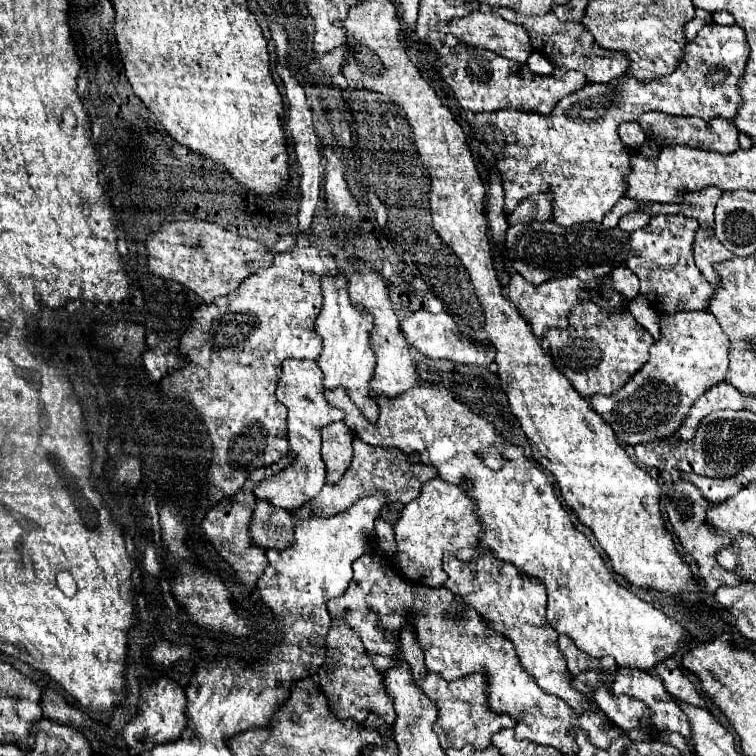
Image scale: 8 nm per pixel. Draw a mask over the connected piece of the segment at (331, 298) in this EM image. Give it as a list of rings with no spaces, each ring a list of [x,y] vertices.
[[[344,273],[322,277],[324,305],[316,319],[316,333],[322,337],[322,355],[318,357],[318,367],[324,373],[324,387],[344,387],[348,389],[352,401],[368,415],[370,421],[378,417],[376,399],[370,395],[370,381],[376,369],[376,355],[372,351],[370,335],[374,319],[366,309],[358,309],[348,295],[348,277]]]

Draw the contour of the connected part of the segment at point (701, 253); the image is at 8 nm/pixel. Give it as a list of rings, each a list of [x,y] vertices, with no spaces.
[[[698,229],[694,239],[694,259],[696,267],[708,279],[712,289],[720,289],[720,275],[714,271],[714,263],[732,259],[734,253],[728,251],[714,235],[714,229]]]

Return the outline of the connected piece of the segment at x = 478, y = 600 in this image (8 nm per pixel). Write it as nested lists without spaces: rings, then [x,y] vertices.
[[[446,553],[444,571],[448,573],[444,587],[458,595],[468,607],[474,607],[482,617],[486,617],[492,629],[512,639],[524,669],[528,669],[542,691],[562,697],[576,713],[598,709],[592,701],[586,699],[586,695],[582,695],[578,689],[572,689],[570,685],[566,659],[558,649],[558,633],[546,621],[546,593],[538,581],[524,577],[520,571],[516,571],[514,565],[500,561],[490,553],[472,561],[460,561],[456,555]]]

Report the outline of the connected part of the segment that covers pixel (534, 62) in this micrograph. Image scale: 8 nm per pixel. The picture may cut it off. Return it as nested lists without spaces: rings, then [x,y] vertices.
[[[536,51],[528,57],[526,65],[528,65],[528,67],[532,69],[532,73],[536,73],[536,75],[550,75],[550,73],[554,71],[554,65],[552,65],[544,55],[540,55],[540,53],[536,53]]]

